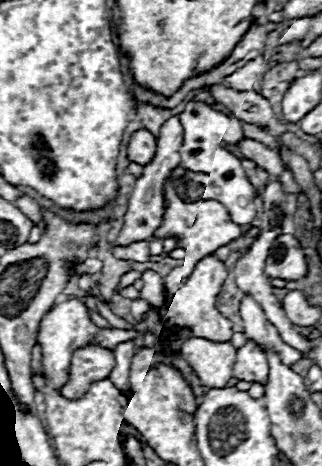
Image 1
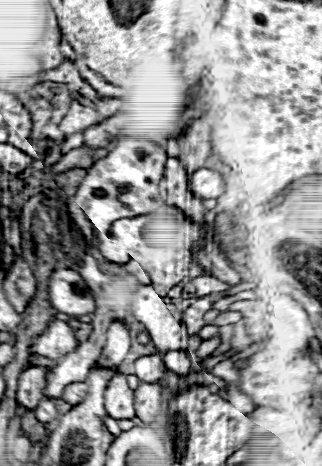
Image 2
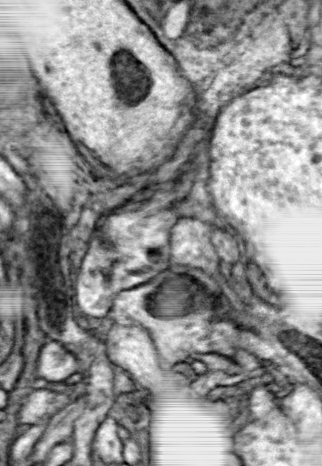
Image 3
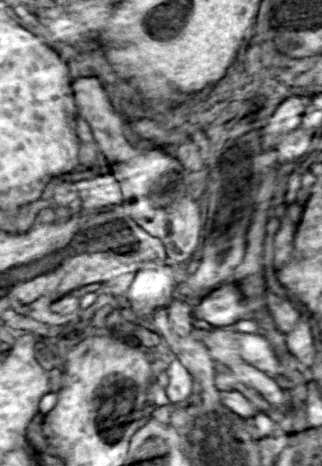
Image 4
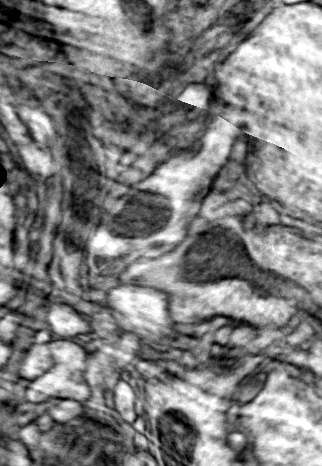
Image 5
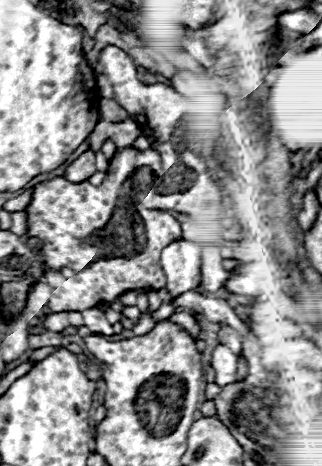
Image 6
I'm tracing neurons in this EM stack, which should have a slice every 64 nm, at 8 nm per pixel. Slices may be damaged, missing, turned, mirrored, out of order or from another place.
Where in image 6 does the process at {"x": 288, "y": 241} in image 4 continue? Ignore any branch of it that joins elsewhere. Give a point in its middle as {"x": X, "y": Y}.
{"x": 308, "y": 214}

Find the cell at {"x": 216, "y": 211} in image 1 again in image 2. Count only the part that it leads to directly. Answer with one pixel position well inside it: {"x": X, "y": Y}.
{"x": 171, "y": 260}

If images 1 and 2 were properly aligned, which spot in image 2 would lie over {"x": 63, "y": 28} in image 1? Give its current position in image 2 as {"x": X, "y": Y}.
{"x": 270, "y": 35}

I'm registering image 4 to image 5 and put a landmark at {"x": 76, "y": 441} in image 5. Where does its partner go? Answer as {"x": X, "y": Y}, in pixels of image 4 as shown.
{"x": 232, "y": 434}

